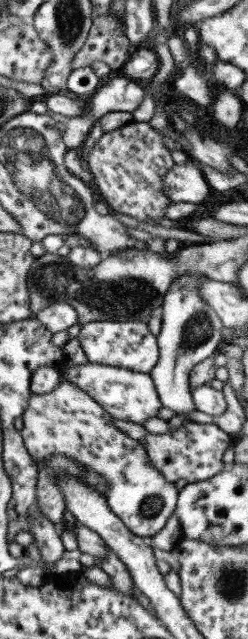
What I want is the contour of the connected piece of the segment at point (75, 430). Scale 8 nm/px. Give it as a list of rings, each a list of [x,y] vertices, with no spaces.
[[[62,379],[58,387],[50,394],[32,394],[29,398],[28,408],[21,416],[24,420],[24,429],[19,431],[23,437],[24,445],[34,461],[44,460],[50,455],[67,455],[75,463],[81,463],[90,473],[97,473],[108,484],[108,493],[105,500],[108,507],[123,522],[134,535],[139,535],[147,540],[157,534],[175,513],[179,495],[175,483],[168,483],[164,474],[159,472],[149,460],[146,448],[139,440],[129,438],[118,427],[114,427],[112,417],[98,405],[90,395],[80,391],[76,385]]]

